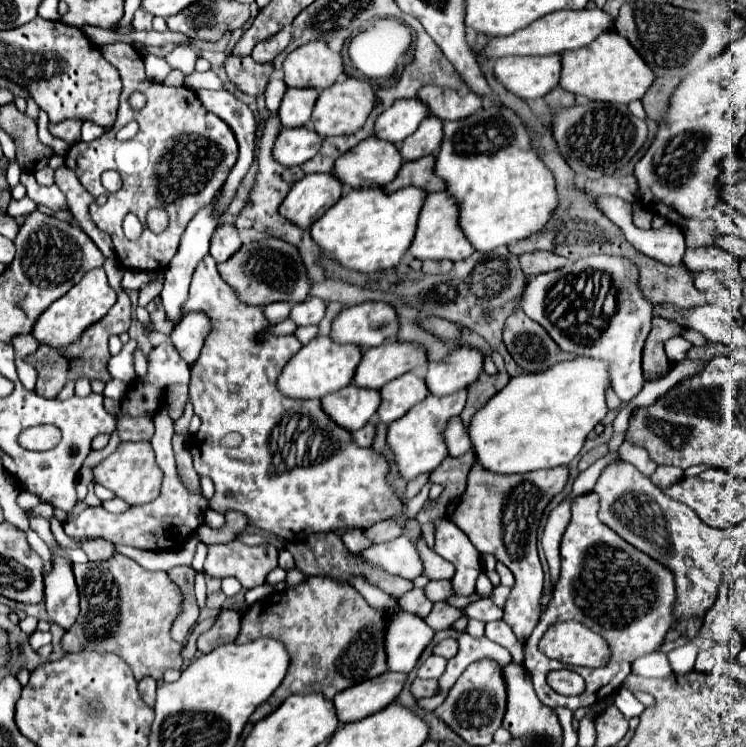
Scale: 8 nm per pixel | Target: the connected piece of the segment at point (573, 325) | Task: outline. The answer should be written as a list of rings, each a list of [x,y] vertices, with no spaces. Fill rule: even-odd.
[[[591,255],[531,277],[521,295],[521,309],[537,321],[561,349],[609,361],[611,385],[623,403],[629,403],[645,385],[641,351],[655,315],[653,303],[637,287],[637,273],[639,267],[625,257]]]

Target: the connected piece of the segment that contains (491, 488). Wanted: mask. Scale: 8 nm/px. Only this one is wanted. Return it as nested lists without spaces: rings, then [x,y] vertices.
[[[473,467],[465,493],[451,503],[449,519],[467,533],[479,553],[493,553],[515,575],[515,587],[505,605],[503,621],[513,629],[517,639],[525,643],[539,621],[539,597],[543,593],[543,569],[537,557],[537,527],[549,501],[563,491],[567,469],[551,469],[545,473],[497,475],[481,467]]]

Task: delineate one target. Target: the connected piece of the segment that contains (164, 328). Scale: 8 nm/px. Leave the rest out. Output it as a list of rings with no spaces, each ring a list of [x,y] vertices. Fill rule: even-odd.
[[[155,311],[155,313],[151,313],[151,319],[153,319],[153,327],[155,327],[155,331],[161,331],[163,335],[169,335],[171,333],[171,329],[173,329],[173,323],[167,319],[167,315],[165,315],[165,311]]]

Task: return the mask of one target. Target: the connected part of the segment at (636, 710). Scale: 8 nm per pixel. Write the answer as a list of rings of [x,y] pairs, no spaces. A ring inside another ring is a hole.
[[[617,689],[617,693],[615,693],[615,707],[619,709],[619,713],[623,715],[623,719],[633,719],[633,717],[639,717],[641,713],[643,713],[643,709],[645,709],[645,705],[643,703],[639,703],[635,697],[633,697],[633,693],[629,693],[627,689]]]

